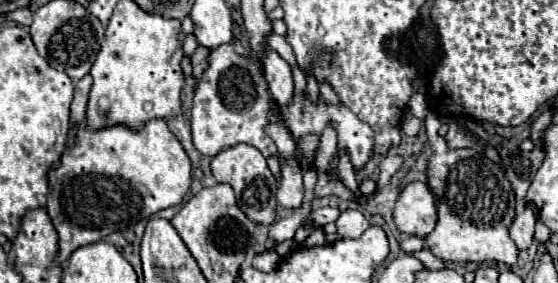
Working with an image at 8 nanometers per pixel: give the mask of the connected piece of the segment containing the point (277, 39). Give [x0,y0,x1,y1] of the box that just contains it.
[269,34,293,66]

